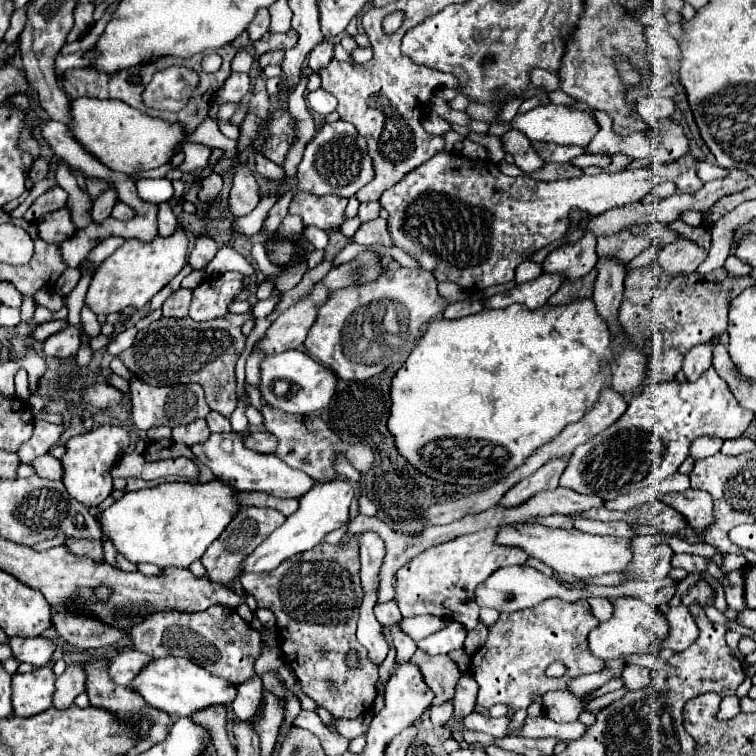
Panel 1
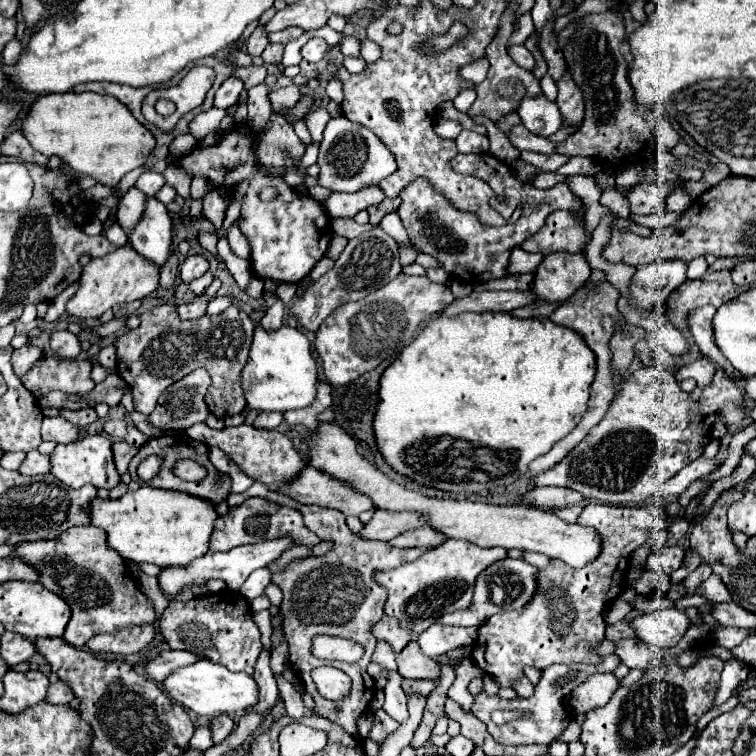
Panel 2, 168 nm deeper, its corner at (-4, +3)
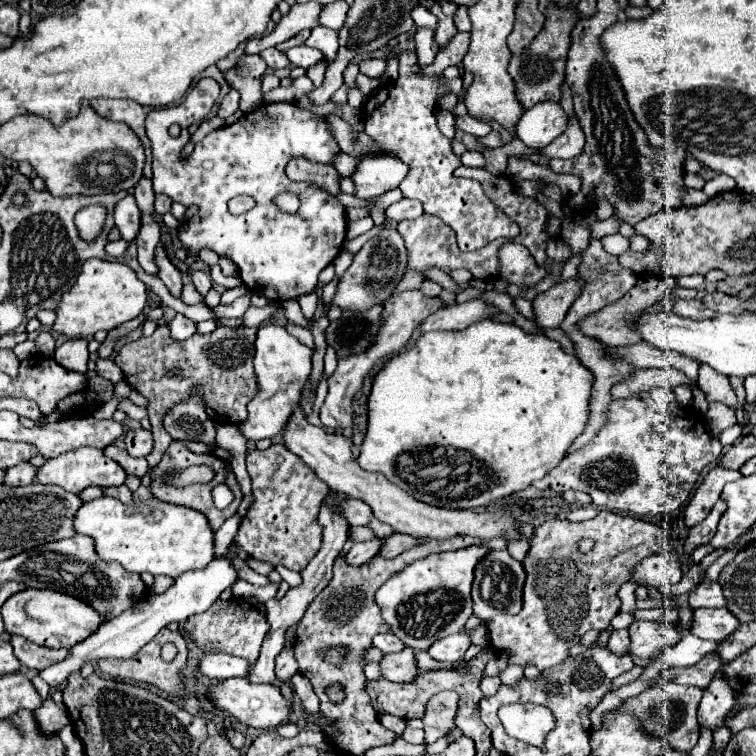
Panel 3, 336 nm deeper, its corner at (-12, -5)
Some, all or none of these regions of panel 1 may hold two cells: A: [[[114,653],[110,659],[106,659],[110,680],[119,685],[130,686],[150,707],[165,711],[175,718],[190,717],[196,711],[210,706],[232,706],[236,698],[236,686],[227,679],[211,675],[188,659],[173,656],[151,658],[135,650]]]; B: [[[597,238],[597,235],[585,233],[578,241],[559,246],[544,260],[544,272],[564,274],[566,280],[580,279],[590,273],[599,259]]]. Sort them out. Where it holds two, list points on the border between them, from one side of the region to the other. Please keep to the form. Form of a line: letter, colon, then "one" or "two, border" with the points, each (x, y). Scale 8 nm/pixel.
A: two, border (151, 659), (131, 679), (130, 685)
B: one

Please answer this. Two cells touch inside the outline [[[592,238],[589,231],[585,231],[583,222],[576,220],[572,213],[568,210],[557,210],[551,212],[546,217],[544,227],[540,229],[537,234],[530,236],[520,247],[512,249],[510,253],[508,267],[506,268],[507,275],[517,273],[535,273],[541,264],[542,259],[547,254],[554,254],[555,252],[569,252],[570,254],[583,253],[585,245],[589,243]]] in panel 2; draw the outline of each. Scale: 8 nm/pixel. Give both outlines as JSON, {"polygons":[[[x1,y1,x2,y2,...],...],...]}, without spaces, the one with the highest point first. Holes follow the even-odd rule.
{"polygons":[[[557,210,546,217,544,227,520,244,524,252,546,257,555,252,583,253,592,238,583,222,576,220,568,210]],[[519,247,513,248,509,256,508,267,506,268,507,275,535,273,544,258,543,254,524,252]]]}

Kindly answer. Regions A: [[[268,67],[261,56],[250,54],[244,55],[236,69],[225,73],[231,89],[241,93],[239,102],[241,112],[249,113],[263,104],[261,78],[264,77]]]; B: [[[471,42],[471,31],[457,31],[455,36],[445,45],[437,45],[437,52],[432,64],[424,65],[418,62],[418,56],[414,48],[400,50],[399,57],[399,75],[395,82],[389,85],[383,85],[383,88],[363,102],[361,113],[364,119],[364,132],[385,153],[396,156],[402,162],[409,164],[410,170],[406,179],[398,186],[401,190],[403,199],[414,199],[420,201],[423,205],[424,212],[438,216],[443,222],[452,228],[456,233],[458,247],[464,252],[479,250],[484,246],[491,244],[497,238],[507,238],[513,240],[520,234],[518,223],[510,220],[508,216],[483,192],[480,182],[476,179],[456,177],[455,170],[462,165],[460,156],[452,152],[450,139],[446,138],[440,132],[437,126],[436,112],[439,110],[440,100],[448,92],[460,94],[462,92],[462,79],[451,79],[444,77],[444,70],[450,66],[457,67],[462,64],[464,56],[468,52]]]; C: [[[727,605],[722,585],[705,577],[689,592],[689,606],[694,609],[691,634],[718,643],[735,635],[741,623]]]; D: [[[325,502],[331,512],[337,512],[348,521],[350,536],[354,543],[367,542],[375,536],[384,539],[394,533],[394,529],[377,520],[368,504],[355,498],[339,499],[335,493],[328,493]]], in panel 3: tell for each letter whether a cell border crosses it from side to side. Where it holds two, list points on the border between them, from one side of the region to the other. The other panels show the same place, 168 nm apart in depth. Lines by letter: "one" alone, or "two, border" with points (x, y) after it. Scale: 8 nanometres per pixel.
A: one
B: one
C: two, border (726, 607), (700, 607), (694, 609)
D: two, border (351, 527), (367, 525), (375, 535)

